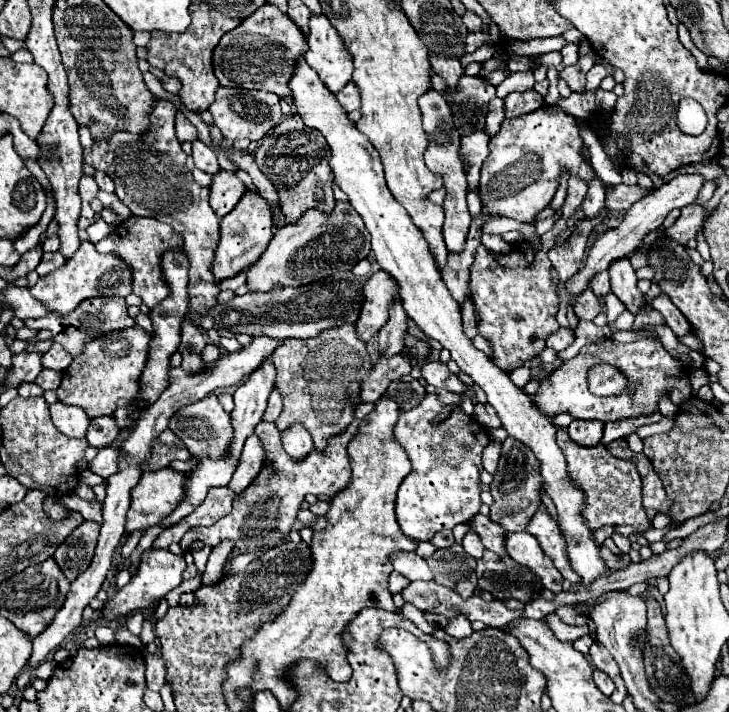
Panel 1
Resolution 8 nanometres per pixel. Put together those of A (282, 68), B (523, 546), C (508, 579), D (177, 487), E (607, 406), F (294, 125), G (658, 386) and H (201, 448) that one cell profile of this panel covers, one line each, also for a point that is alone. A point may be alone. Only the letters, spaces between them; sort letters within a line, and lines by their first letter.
A
B
C
D
E G
F
H

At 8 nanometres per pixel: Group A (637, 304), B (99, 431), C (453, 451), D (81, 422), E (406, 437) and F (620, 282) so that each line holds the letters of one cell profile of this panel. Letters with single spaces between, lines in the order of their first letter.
A F
B
C E
D

